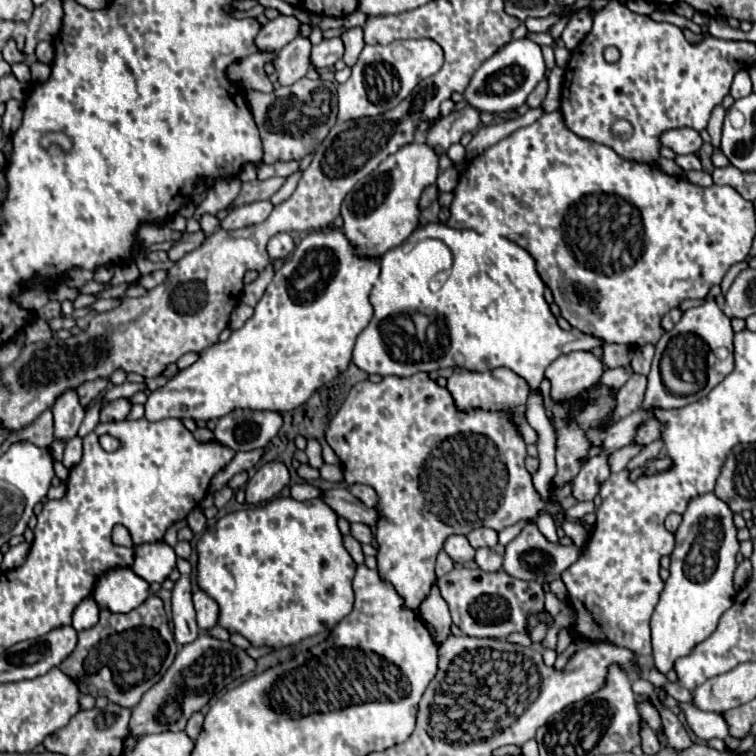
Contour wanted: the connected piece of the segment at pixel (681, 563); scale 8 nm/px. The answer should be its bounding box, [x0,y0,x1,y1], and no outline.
[652,492,736,676]

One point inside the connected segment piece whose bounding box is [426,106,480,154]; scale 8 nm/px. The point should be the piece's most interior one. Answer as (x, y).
(449, 130)

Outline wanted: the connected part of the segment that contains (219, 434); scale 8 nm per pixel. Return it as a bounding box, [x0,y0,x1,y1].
[214,412,282,450]

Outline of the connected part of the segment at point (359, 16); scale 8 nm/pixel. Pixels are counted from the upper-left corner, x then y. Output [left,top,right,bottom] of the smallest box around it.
[344,9,367,28]

